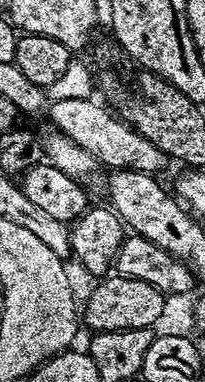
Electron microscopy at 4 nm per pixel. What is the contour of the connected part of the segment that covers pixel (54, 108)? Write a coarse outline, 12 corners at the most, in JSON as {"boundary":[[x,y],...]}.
{"boundary":[[95,98],[53,100],[50,125],[109,170],[170,160]]}

